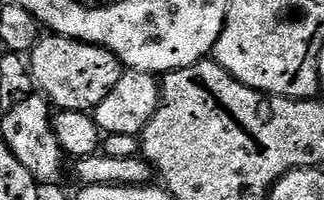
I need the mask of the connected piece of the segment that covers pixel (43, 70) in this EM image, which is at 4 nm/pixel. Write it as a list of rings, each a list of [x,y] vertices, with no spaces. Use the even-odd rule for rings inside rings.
[[[54,33],[41,37],[30,51],[30,73],[36,81],[36,89],[57,111],[95,111],[96,106],[110,96],[110,88],[118,84],[125,69],[114,52],[89,42],[80,42],[76,38],[62,38]]]

